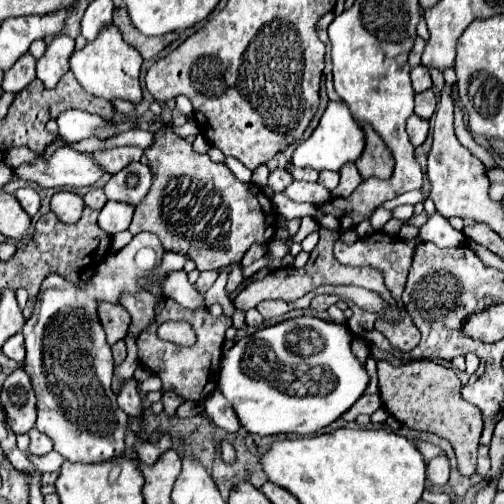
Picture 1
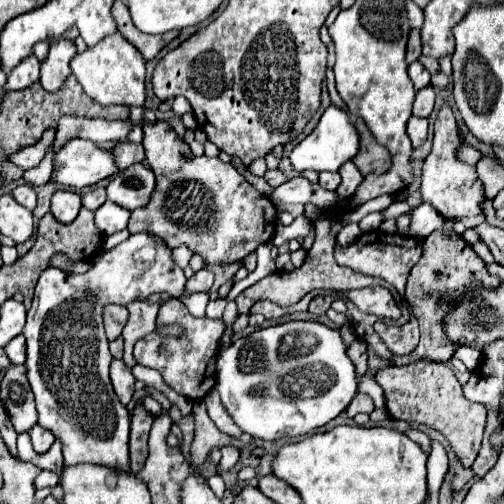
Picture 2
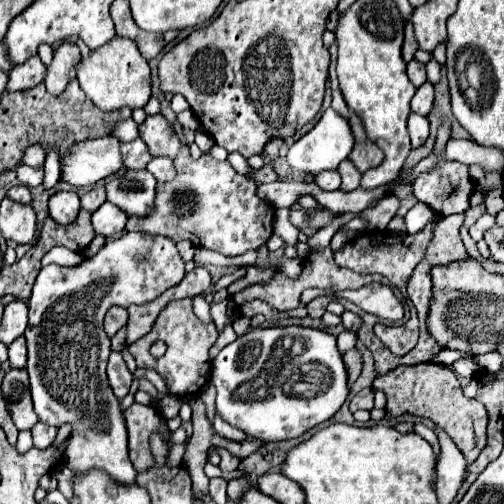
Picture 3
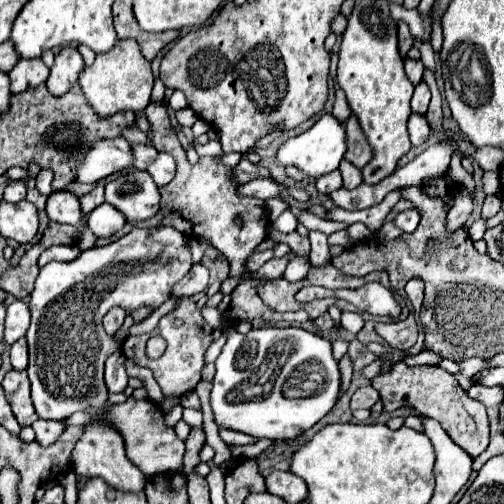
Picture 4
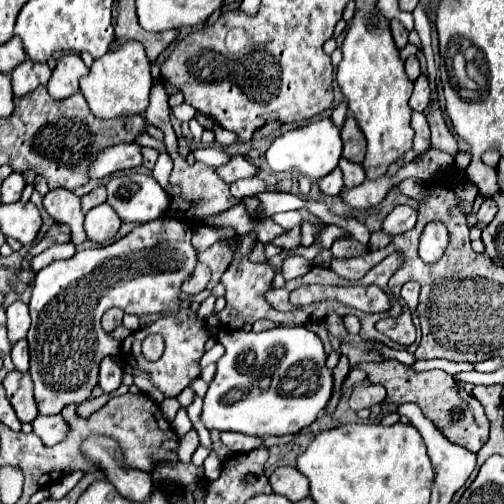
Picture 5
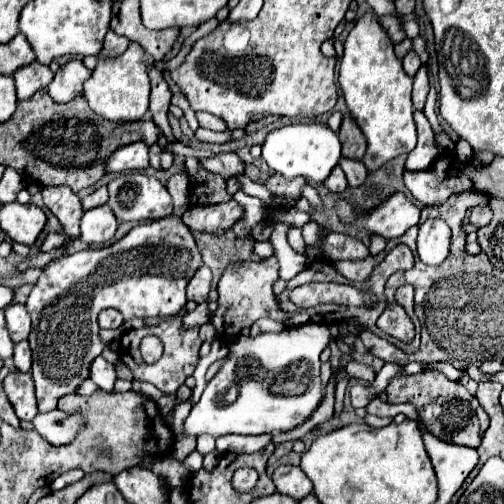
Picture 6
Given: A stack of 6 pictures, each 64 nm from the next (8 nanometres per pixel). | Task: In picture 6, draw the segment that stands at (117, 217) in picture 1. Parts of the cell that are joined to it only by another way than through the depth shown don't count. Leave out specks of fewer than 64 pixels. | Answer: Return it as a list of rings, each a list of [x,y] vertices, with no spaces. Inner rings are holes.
[[[102,204],[96,206],[82,216],[82,240],[90,244],[104,244],[114,238],[114,232],[118,228],[118,220],[114,212]]]

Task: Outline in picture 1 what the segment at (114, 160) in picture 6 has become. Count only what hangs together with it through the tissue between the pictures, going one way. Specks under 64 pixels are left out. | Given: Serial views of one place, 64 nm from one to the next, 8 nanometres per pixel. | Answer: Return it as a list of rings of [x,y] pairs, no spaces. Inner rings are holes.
[[[60,146],[50,158],[38,156],[34,162],[14,168],[14,172],[20,180],[38,184],[40,188],[92,186],[106,174],[92,160],[92,154],[80,154],[70,146]]]

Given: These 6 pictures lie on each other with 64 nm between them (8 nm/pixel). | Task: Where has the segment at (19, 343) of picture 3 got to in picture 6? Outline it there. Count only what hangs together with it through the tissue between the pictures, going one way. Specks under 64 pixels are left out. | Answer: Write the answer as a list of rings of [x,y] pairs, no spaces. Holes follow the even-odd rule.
[[[22,340],[14,346],[14,366],[20,370],[20,372],[30,372],[32,368],[32,354],[30,354],[30,346],[28,346],[28,340]]]

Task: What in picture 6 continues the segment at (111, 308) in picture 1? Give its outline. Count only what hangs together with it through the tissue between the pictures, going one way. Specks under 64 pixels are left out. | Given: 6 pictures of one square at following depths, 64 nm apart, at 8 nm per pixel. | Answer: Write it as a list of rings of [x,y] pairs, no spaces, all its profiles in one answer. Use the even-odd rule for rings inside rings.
[[[104,310],[100,316],[98,316],[98,322],[100,322],[100,328],[118,328],[122,326],[122,314],[118,310]]]

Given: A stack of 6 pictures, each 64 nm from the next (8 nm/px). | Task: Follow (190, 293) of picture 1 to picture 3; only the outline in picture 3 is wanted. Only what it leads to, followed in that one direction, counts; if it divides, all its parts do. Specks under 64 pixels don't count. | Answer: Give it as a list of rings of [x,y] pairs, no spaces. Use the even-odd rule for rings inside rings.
[[[128,232],[122,238],[108,242],[94,258],[84,260],[76,268],[62,268],[50,264],[40,270],[30,298],[28,326],[24,332],[28,340],[26,370],[34,394],[34,410],[40,422],[56,428],[60,428],[66,422],[72,426],[64,450],[64,460],[70,470],[84,472],[90,468],[100,468],[120,484],[136,482],[136,470],[128,460],[128,432],[124,422],[124,410],[120,406],[120,400],[114,396],[106,376],[110,340],[104,332],[102,320],[110,306],[124,306],[128,309],[130,304],[150,302],[168,288],[178,286],[184,274],[184,262],[178,256],[176,244],[164,236],[152,236],[146,232]],[[195,296],[195,301],[193,301],[193,311],[200,320],[204,322],[212,321],[210,304],[206,303],[203,296]]]

